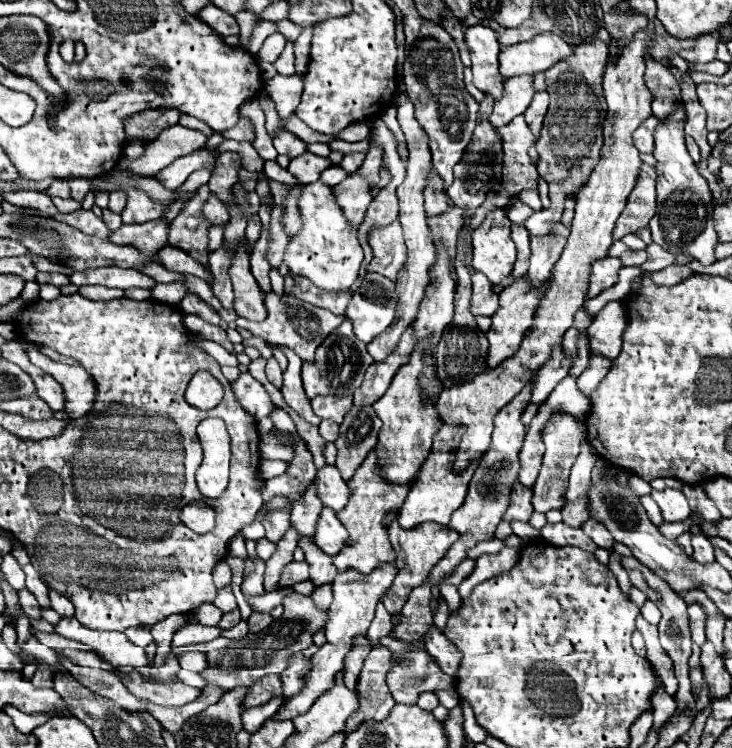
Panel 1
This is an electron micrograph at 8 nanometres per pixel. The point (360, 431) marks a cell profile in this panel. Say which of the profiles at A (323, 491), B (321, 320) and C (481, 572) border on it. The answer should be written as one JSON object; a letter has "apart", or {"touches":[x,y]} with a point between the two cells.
{"A":{"touches":[340,474]},"B":"apart","C":"apart"}

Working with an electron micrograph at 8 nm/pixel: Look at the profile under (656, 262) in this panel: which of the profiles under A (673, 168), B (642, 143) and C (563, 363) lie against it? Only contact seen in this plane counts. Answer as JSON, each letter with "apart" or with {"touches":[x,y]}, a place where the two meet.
{"A":{"touches":[670,251]},"B":"apart","C":"apart"}

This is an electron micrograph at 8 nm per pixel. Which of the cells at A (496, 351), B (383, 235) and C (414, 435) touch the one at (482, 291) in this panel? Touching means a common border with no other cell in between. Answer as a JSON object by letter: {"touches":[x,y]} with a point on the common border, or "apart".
{"A":{"touches":[498,305]},"B":"apart","C":"apart"}

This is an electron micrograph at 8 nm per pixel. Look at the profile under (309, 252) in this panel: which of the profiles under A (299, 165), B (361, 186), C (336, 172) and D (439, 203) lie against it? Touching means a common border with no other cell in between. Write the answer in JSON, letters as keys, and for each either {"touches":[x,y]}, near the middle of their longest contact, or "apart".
{"A":{"touches":[312,181]},"B":{"touches":[342,209]},"C":{"touches":[326,183]},"D":"apart"}

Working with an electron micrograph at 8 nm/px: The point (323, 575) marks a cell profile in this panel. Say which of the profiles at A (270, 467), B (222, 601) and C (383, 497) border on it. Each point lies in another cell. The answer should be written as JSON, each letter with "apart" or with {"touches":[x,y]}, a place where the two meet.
{"A":"apart","B":"apart","C":{"touches":[333,564]}}

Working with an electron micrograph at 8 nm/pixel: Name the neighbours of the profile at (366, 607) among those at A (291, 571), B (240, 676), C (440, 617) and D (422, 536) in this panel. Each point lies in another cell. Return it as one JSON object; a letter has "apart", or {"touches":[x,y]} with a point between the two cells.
{"A":"apart","B":{"touches":[325,620]},"C":"apart","D":{"touches":[392,581]}}

